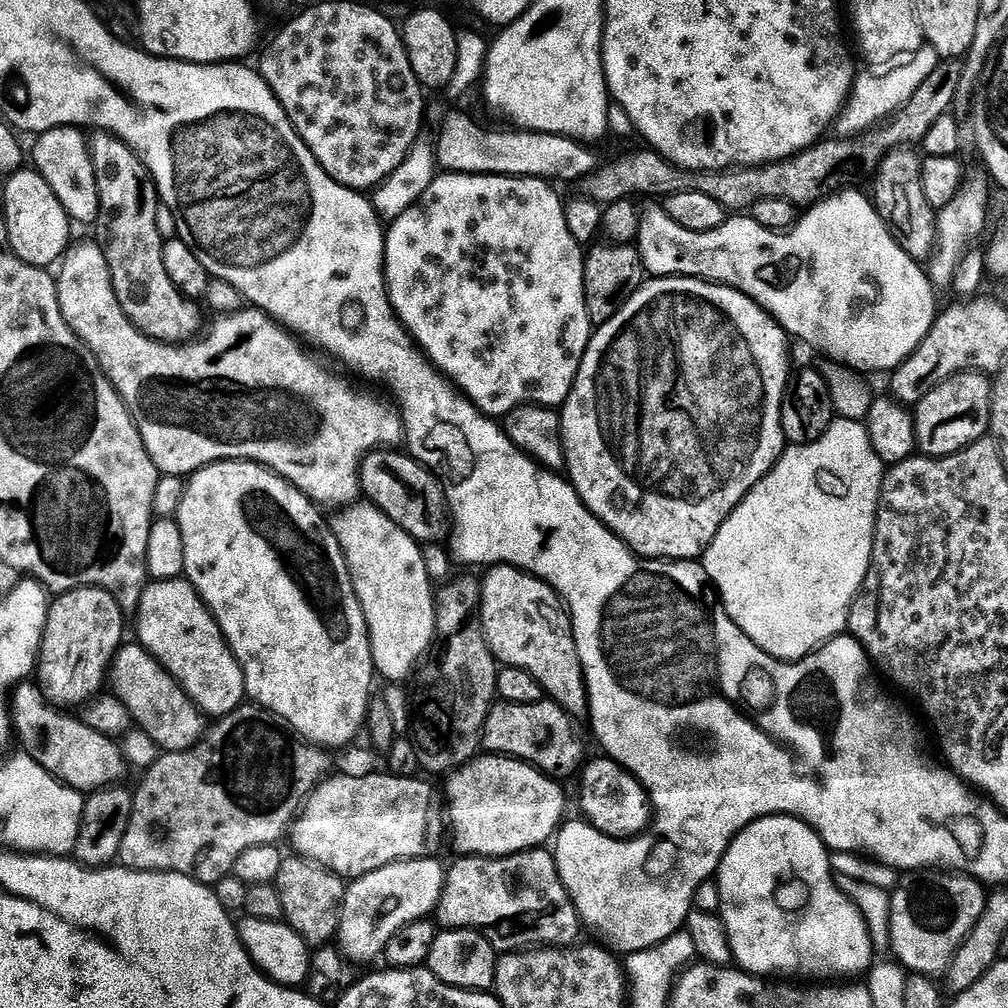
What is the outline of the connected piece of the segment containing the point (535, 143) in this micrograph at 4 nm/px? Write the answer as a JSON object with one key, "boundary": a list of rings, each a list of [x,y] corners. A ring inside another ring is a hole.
{"boundary":[[[452,112],[444,120],[444,129],[438,135],[436,158],[445,173],[461,172],[467,176],[529,176],[535,180],[583,181],[598,167],[595,147],[572,139],[555,136],[553,132],[487,132],[468,116]]]}

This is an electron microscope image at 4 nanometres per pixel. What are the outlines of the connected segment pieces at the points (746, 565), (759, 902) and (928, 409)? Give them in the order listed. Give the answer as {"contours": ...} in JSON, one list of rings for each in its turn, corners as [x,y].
{"contours":[[[[833,419],[832,425],[824,431],[822,438],[809,444],[794,444],[785,447],[784,452],[776,459],[774,467],[749,490],[746,498],[722,522],[718,534],[705,550],[702,563],[706,574],[712,579],[712,586],[716,589],[720,603],[726,614],[739,628],[766,654],[776,660],[795,662],[811,652],[822,647],[828,640],[841,635],[847,629],[848,615],[852,604],[864,585],[868,567],[872,561],[872,539],[876,533],[876,508],[880,505],[880,487],[884,485],[885,464],[880,461],[878,454],[874,454],[874,446],[870,442],[868,429],[859,420]]],[[[763,816],[761,820],[755,820],[753,824],[750,826],[746,826],[739,834],[734,838],[734,842],[728,847],[726,850],[726,854],[722,858],[722,862],[720,863],[720,870],[718,873],[718,883],[720,886],[720,911],[719,915],[722,917],[724,921],[724,925],[726,926],[726,930],[728,931],[728,937],[730,938],[730,946],[732,947],[732,959],[735,961],[737,965],[743,971],[753,975],[759,976],[761,978],[792,978],[788,976],[809,976],[809,981],[812,982],[836,982],[839,976],[848,976],[844,978],[856,978],[856,976],[861,972],[861,974],[867,973],[869,969],[871,969],[874,963],[874,949],[872,946],[872,935],[870,934],[870,930],[866,926],[866,922],[864,921],[864,916],[861,914],[859,908],[857,908],[855,902],[853,900],[848,899],[848,895],[844,893],[836,884],[834,879],[834,873],[832,870],[832,861],[830,859],[829,849],[825,848],[824,841],[821,840],[813,828],[811,828],[808,824],[805,824],[803,820],[794,817],[794,816]]],[[[971,370],[960,372],[949,380],[944,380],[920,404],[915,405],[916,446],[926,456],[953,456],[955,452],[970,447],[976,440],[983,440],[989,435],[990,406],[992,405],[992,385],[987,375]]]]}

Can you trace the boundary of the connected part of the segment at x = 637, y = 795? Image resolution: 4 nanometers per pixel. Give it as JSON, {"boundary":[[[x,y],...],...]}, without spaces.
{"boundary":[[[611,758],[603,759],[589,759],[579,773],[580,808],[584,811],[583,819],[603,836],[612,836],[615,840],[627,840],[641,835],[649,827],[654,815],[648,794],[621,764]]]}

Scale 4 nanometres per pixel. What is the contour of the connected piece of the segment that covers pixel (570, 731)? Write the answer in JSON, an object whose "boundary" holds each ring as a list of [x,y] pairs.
{"boundary":[[[550,698],[542,699],[536,704],[496,702],[488,711],[482,744],[489,753],[523,760],[525,764],[530,764],[545,774],[559,774],[564,777],[570,775],[572,771],[575,773],[586,760],[584,744],[572,724],[575,723],[568,711]]]}

